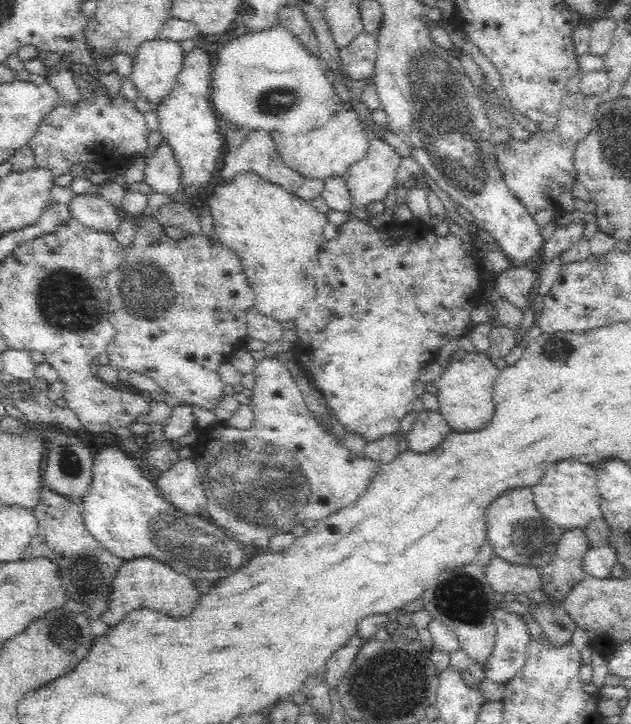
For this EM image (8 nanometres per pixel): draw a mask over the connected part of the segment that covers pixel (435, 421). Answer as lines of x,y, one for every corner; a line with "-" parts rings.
420,411
405,438
410,449
426,454
438,448
452,430
440,411

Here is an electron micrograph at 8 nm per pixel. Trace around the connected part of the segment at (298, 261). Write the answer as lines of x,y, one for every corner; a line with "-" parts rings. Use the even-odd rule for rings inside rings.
253,172
236,174
230,182
216,187
207,204
213,218
214,237
242,260
244,273
256,291
255,310
281,322
295,320
317,293
315,273
323,250
326,215
312,208
309,201
262,180

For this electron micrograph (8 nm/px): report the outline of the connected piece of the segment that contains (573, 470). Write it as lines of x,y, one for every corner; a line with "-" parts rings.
572,459
548,464
548,470
544,472
540,482
531,489
536,508
564,531
572,528
584,529
588,522
602,517
597,469
588,463

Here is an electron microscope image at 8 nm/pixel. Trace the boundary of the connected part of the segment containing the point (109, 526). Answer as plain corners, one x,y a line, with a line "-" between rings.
120,445
104,446
96,451
92,462
92,484
79,504
88,533
106,550
124,561
146,557
157,559
193,581
200,578
226,578
247,561
243,556
242,544
228,538
222,528
212,522
207,510
199,515
188,514
164,499
159,494
153,477
142,473
135,460
128,457

